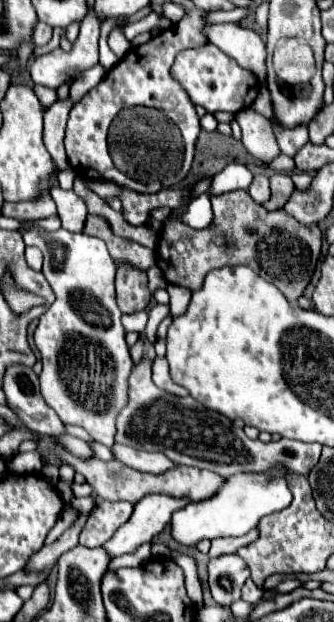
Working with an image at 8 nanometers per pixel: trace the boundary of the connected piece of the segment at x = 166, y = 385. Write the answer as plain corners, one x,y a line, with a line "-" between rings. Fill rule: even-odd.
156,358
154,360
154,370
152,370
152,378
154,378
154,384
170,394
178,394
178,396
188,396
188,390
178,386
176,382
172,382
170,378
170,372
168,372
168,362
166,358

